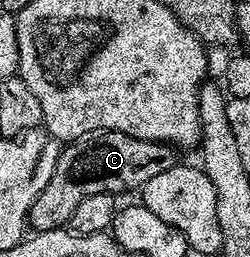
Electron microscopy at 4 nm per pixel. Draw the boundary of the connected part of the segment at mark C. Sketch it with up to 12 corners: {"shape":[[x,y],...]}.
{"shape":[[99,130],[63,147],[29,227],[69,225],[88,194],[140,190],[171,145]]}

